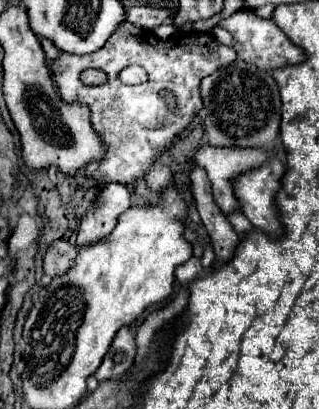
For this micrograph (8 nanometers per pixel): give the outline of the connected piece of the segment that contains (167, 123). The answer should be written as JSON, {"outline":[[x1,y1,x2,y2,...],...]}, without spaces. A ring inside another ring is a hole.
{"outline":[[125,22,111,34,105,46,87,56,63,54,53,62,53,78,59,86,61,98,65,102,83,102,91,108,91,124,101,134,107,144,107,154,103,162,95,162,83,170,87,178,99,184,121,182,125,186,135,184,151,168,153,160,159,158,167,148,171,148,173,138,179,136,203,108,203,98,199,84,203,78,215,70,229,66,237,58,231,46,223,46,209,32,181,32,173,40,155,38,151,30,143,30],[129,64,141,64,149,72,149,82,143,86,127,86,119,80,119,72],[87,68,97,68,107,74,107,82,101,86,87,86,81,82,81,72],[161,90,173,90,175,110,167,106,161,98]]}

